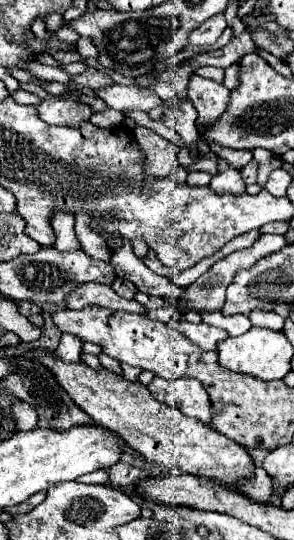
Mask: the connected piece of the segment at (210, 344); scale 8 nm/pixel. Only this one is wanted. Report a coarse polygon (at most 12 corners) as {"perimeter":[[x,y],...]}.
{"perimeter":[[179,320],[177,330],[201,350],[217,350],[227,330]]}

